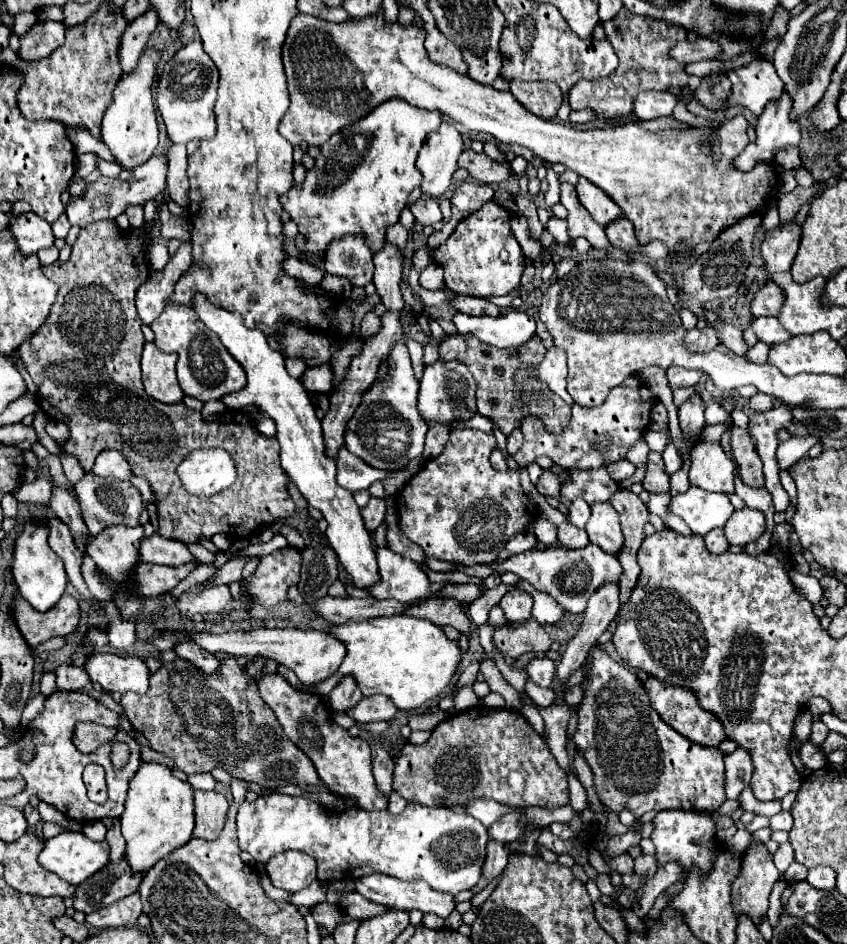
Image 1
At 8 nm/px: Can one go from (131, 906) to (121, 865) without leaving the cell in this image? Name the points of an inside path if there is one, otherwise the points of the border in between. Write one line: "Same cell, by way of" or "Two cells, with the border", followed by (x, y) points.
Two cells, with the border (86, 914), (91, 914), (100, 908), (105, 908), (107, 905), (116, 903), (118, 900), (126, 898), (130, 894), (135, 894), (138, 891)

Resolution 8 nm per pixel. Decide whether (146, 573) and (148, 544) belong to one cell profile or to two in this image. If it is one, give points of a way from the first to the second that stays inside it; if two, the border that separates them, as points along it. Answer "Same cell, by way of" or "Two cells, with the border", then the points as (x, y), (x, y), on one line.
Two cells, with the border (141, 561), (149, 562), (150, 564), (159, 564), (162, 566), (173, 567), (178, 567), (184, 564), (197, 565)

